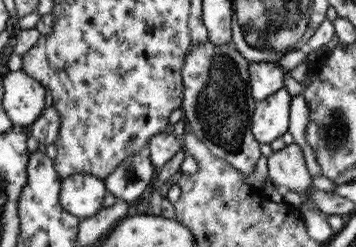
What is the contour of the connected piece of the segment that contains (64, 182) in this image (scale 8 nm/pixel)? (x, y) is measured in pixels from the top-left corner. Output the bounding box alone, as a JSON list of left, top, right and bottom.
[58,174,103,220]

